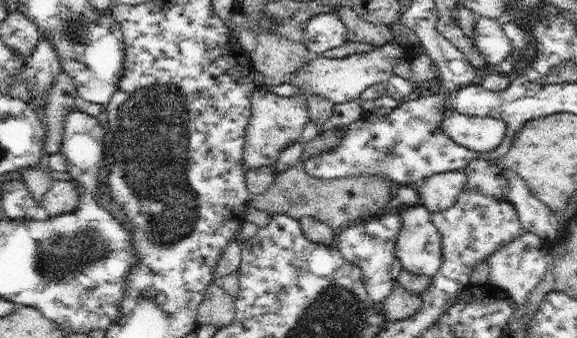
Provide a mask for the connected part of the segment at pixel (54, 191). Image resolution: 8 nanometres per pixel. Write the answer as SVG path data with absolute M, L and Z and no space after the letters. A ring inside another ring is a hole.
M56 179L50 183L48 192L43 196L40 206L47 217L60 216L74 212L79 207L81 192L78 186L64 179Z

